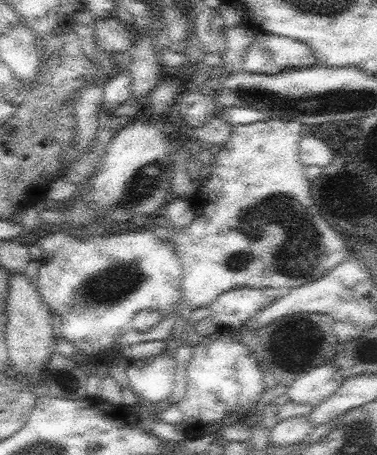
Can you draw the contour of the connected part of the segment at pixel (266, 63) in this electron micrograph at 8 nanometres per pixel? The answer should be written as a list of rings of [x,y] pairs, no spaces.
[[[259,33],[241,59],[243,73],[277,75],[317,65],[317,55],[299,39]]]

